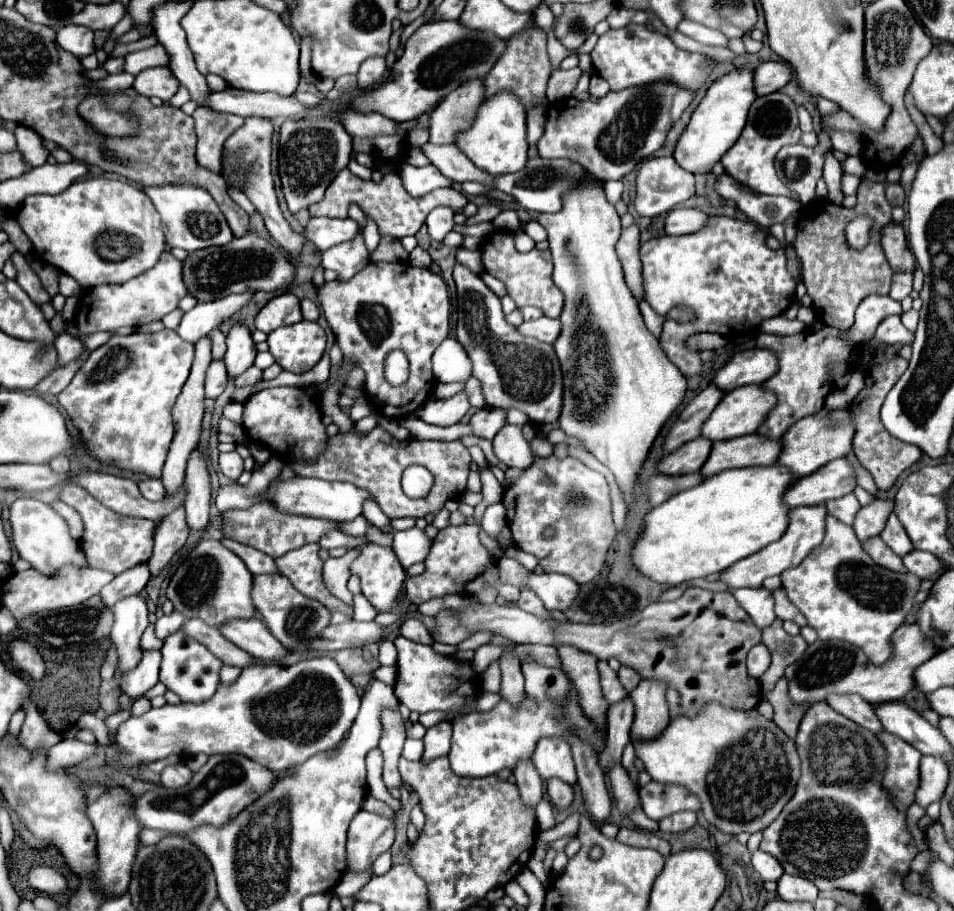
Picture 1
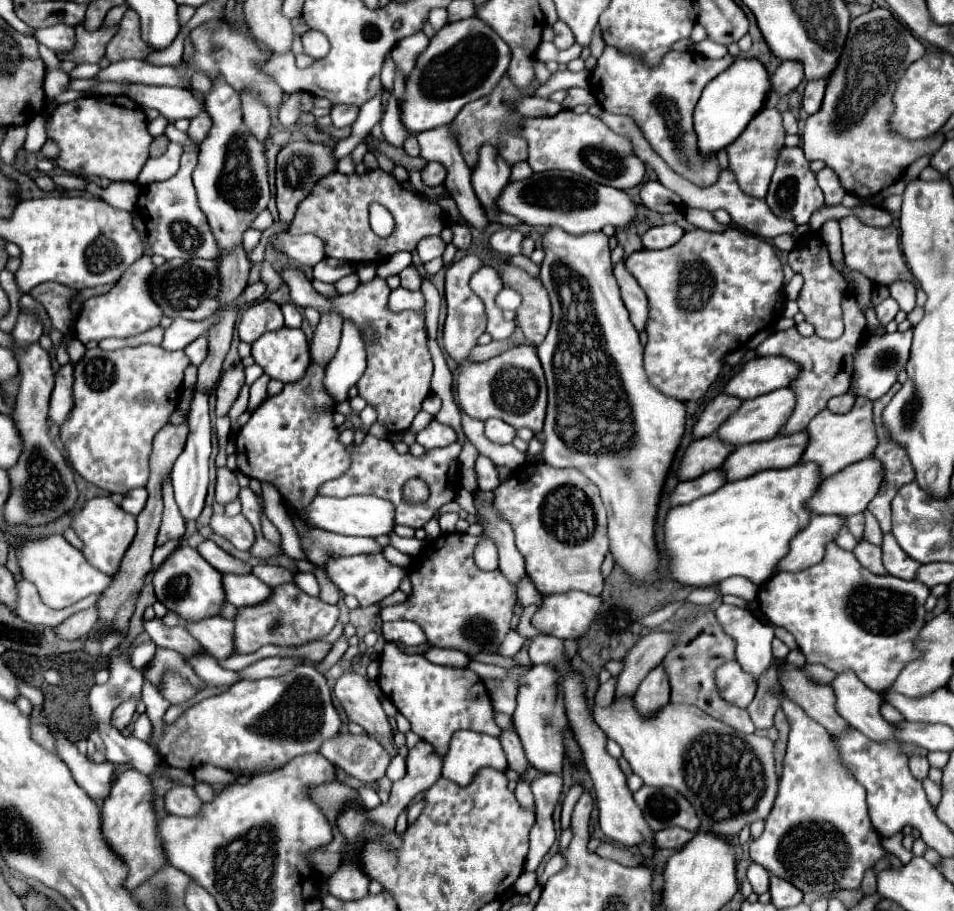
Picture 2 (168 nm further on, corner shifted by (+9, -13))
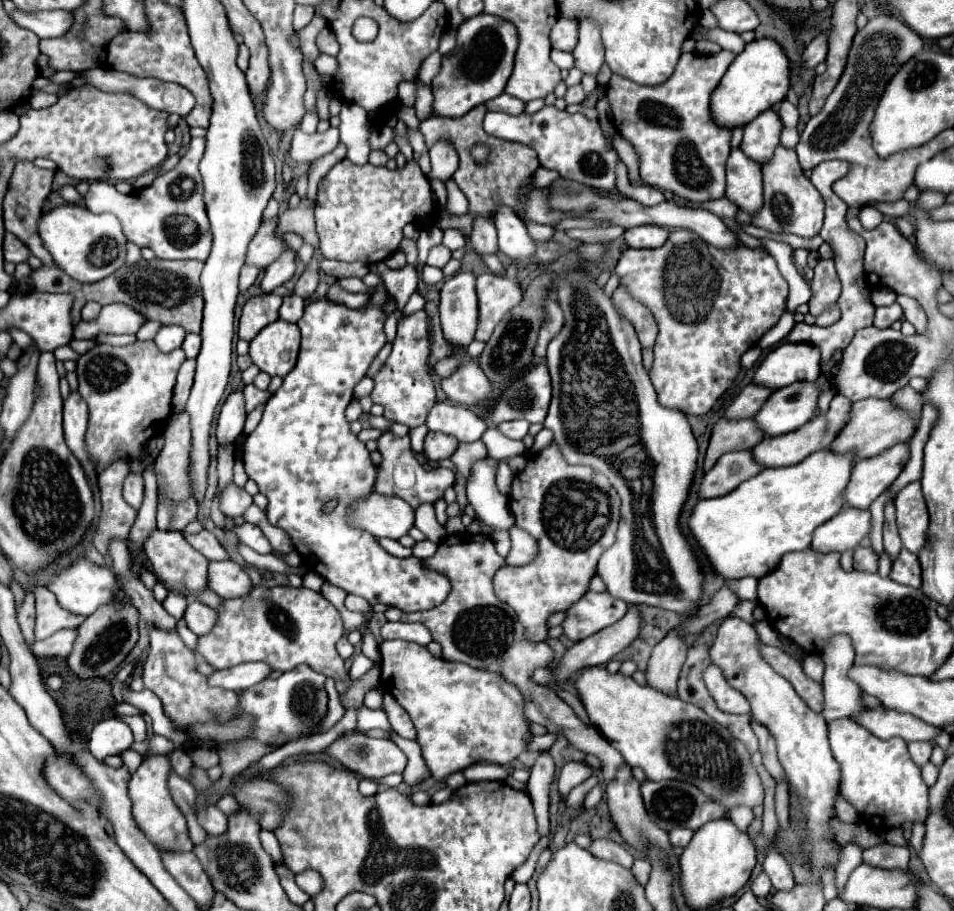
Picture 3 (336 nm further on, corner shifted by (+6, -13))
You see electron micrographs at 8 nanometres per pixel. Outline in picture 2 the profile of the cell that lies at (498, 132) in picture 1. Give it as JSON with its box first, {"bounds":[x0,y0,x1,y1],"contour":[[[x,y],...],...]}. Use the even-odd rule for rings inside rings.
{"bounds":[471,147,511,215],"contour":[[[493,147],[481,149],[479,163],[471,171],[471,185],[489,215],[499,211],[497,199],[501,195],[501,189],[505,189],[505,185],[509,183],[509,173],[511,167],[501,159],[497,149]]]}

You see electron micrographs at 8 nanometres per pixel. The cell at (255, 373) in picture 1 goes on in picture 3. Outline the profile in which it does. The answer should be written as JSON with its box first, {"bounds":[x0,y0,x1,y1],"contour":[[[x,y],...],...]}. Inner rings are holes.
{"bounds":[244,385,270,413],"contour":[[[246,385],[244,387],[244,399],[246,399],[246,411],[250,413],[252,409],[256,409],[258,405],[264,405],[270,399],[270,391],[260,391],[254,385]]]}

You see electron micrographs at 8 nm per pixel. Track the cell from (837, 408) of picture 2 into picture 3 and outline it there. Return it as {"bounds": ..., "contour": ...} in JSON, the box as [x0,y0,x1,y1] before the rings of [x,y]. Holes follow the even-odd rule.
{"bounds":[752,393,852,467],"contour":[[[838,393],[838,395],[834,395],[834,399],[830,403],[830,411],[826,415],[818,415],[816,419],[810,419],[804,427],[800,427],[796,431],[790,431],[790,433],[778,435],[778,437],[766,437],[766,439],[762,439],[752,449],[752,455],[756,457],[758,465],[762,465],[762,467],[788,467],[788,465],[796,465],[796,463],[804,461],[810,453],[826,449],[832,443],[832,439],[838,435],[840,427],[848,419],[850,407],[852,407],[850,399],[844,399],[844,395]]]}

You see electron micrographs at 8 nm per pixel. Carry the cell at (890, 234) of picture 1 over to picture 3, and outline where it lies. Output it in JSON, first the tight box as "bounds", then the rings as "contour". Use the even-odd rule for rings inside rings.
{"bounds":[896,295,926,333],"contour":[[[898,295],[896,301],[900,303],[900,307],[904,311],[904,319],[910,321],[918,333],[924,331],[926,329],[926,315],[924,315],[924,309],[920,307],[920,303],[916,303],[916,299],[912,299],[908,295]]]}

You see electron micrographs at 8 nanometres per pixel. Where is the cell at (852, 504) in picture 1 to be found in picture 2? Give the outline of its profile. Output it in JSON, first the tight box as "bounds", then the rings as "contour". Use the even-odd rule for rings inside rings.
{"bounds":[835,527,857,551],"contour":[[[845,527],[845,531],[841,531],[841,535],[837,535],[837,539],[835,539],[835,543],[839,545],[839,547],[843,547],[843,549],[847,549],[847,551],[853,551],[853,547],[857,545],[857,541],[855,541],[855,537],[849,533],[849,529]]]}

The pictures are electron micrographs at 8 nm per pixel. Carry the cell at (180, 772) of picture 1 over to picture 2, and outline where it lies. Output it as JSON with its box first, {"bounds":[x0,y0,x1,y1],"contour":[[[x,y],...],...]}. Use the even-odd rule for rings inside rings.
{"bounds":[165,785,203,817],"contour":[[[175,785],[167,795],[165,795],[165,807],[173,815],[183,815],[183,817],[195,817],[203,801],[197,797],[193,787],[187,785]]]}

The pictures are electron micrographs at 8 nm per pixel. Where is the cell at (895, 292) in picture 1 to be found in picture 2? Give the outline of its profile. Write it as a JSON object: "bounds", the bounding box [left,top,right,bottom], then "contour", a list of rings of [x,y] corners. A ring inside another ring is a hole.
{"bounds":[875,299,899,325],"contour":[[[885,299],[883,303],[879,303],[877,307],[875,307],[875,313],[877,313],[877,319],[879,319],[879,323],[881,325],[887,325],[889,321],[893,321],[895,319],[895,315],[897,315],[897,311],[899,311],[899,307],[897,307],[897,301],[895,299]]]}

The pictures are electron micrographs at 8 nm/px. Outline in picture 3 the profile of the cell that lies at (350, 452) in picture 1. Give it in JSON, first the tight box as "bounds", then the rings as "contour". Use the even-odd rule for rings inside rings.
{"bounds":[374,431,456,509],"contour":[[[386,431],[378,439],[378,451],[382,455],[382,463],[378,465],[374,491],[382,493],[382,495],[396,495],[396,497],[404,499],[408,505],[412,505],[412,509],[418,509],[424,503],[436,503],[438,499],[444,497],[444,491],[448,487],[452,487],[456,481],[456,475],[452,469],[434,467],[434,469],[426,471],[414,457],[408,437],[394,437],[392,433]]]}

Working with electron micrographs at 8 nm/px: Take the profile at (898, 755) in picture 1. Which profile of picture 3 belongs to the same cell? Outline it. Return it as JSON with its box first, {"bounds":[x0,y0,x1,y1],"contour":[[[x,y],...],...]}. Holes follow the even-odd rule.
{"bounds":[828,719,930,829],"contour":[[[834,719],[832,723],[828,723],[828,739],[830,739],[832,755],[842,767],[842,785],[840,785],[842,795],[848,803],[856,807],[856,811],[860,813],[864,821],[870,821],[876,827],[890,827],[890,829],[902,827],[904,823],[924,823],[924,819],[930,813],[928,811],[928,787],[920,777],[920,769],[912,763],[904,739],[900,737],[894,737],[888,741],[878,739],[854,719]]]}

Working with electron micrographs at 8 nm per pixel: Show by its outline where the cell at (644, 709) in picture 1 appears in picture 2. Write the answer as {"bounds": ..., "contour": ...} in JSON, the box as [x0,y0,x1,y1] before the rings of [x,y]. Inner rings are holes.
{"bounds":[635,665,671,715],"contour":[[[657,665],[639,683],[639,687],[635,691],[635,703],[637,703],[637,709],[643,715],[647,715],[647,713],[659,709],[661,705],[669,703],[669,695],[671,695],[669,677],[665,673],[665,667],[663,665]]]}

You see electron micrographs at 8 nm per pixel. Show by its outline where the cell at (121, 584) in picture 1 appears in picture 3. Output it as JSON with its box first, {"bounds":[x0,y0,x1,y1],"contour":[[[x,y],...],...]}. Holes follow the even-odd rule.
{"bounds":[30,629,76,657],"contour":[[[64,629],[64,631],[56,631],[44,641],[34,641],[30,649],[38,657],[54,657],[54,655],[68,657],[74,641],[76,641],[76,629]]]}

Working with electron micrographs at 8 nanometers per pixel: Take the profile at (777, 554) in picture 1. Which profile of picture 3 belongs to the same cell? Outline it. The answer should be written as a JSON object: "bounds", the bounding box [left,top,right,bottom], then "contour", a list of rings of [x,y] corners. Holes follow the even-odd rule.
{"bounds":[810,507,870,553],"contour":[[[844,507],[830,521],[822,523],[814,531],[814,539],[810,549],[816,553],[832,553],[846,551],[850,547],[858,547],[858,543],[868,537],[870,531],[870,511],[860,511],[852,507]]]}

